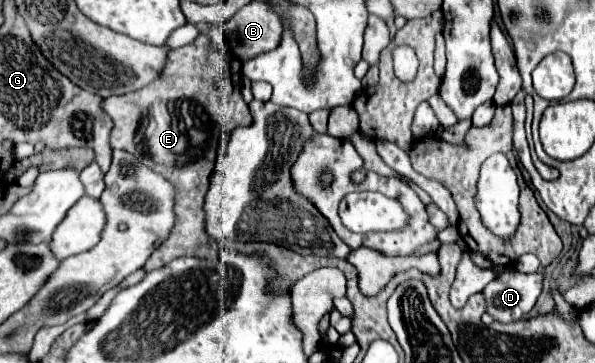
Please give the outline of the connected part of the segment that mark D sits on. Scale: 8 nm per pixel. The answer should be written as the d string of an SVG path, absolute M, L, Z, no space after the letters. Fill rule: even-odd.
M506 270L482 290L486 298L486 312L504 324L520 320L534 308L536 298L542 292L542 280L542 270L534 274Z

